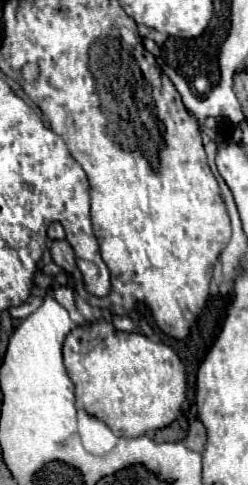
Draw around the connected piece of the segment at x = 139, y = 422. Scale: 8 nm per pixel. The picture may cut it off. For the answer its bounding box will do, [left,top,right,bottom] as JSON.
[64,321,186,437]

